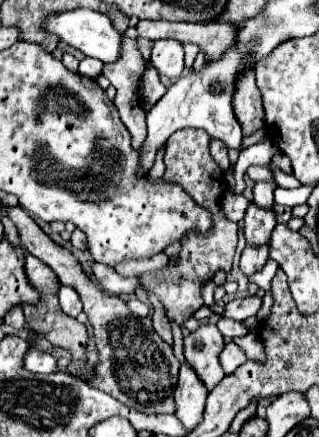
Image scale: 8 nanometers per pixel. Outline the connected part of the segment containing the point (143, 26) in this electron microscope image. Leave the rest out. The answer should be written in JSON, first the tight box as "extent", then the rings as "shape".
{"extent":[138,20,236,60],"shape":[[[140,20],[138,34],[150,40],[174,38],[178,42],[194,42],[206,52],[206,60],[216,60],[232,42],[236,34],[236,26],[214,22],[214,24],[188,24],[188,22],[154,22]]]}

